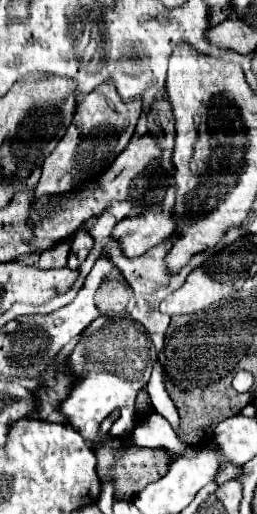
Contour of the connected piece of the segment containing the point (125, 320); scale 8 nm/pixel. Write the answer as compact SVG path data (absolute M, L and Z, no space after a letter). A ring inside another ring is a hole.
M97 317L69 355L69 369L73 369L77 385L59 405L67 425L81 433L87 443L93 443L103 417L109 417L113 409L123 417L133 417L133 401L151 377L153 359L157 359L157 349L141 323L129 317Z

